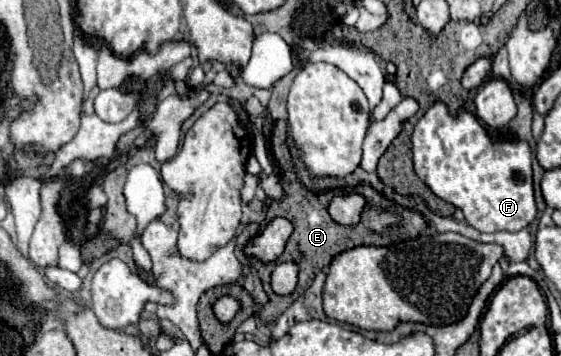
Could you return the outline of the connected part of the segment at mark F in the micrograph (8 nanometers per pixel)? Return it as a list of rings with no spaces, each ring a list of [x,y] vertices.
[[[434,104],[416,124],[412,152],[418,178],[428,184],[436,196],[460,208],[468,224],[476,230],[518,232],[534,222],[532,154],[526,142],[498,142],[488,136],[472,114],[460,112],[454,118],[444,104]]]

